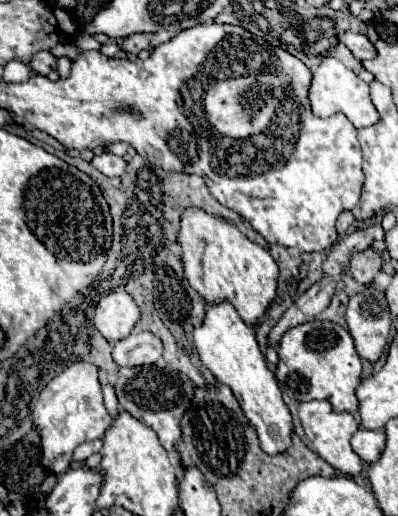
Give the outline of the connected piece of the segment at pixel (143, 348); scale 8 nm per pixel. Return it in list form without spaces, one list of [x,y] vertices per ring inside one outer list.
[[[133,332],[113,342],[113,360],[119,366],[155,364],[163,356],[163,342],[151,332]]]

